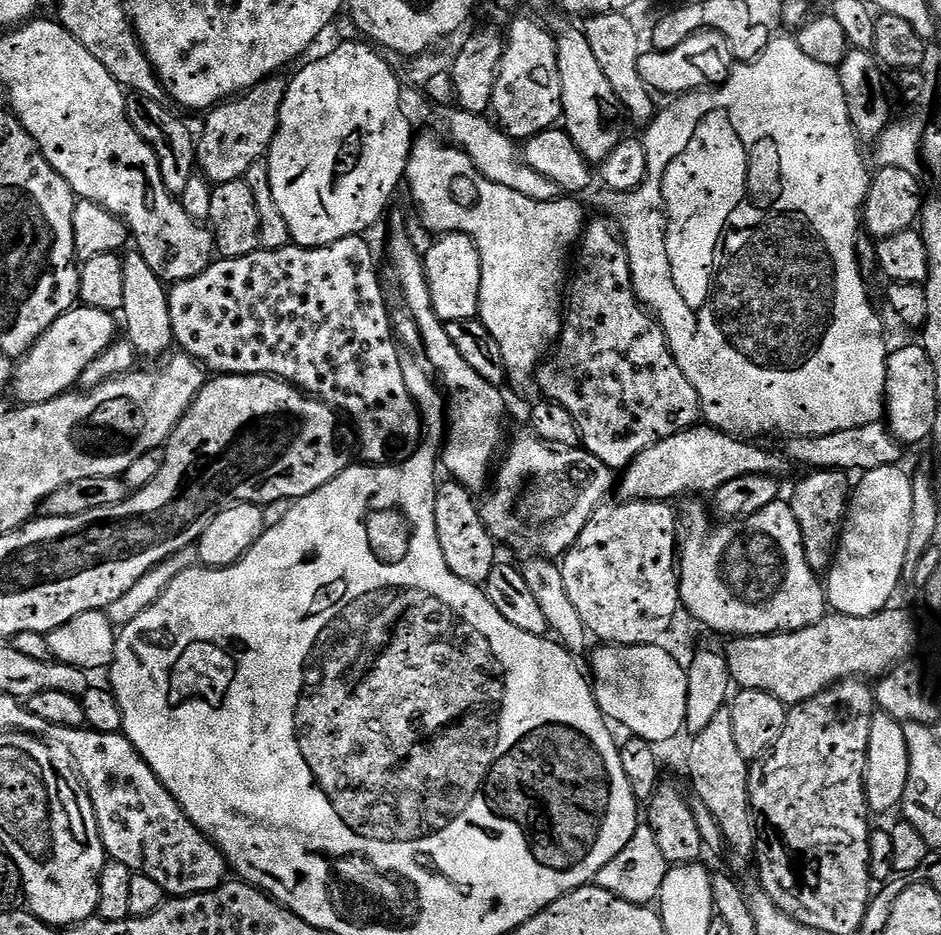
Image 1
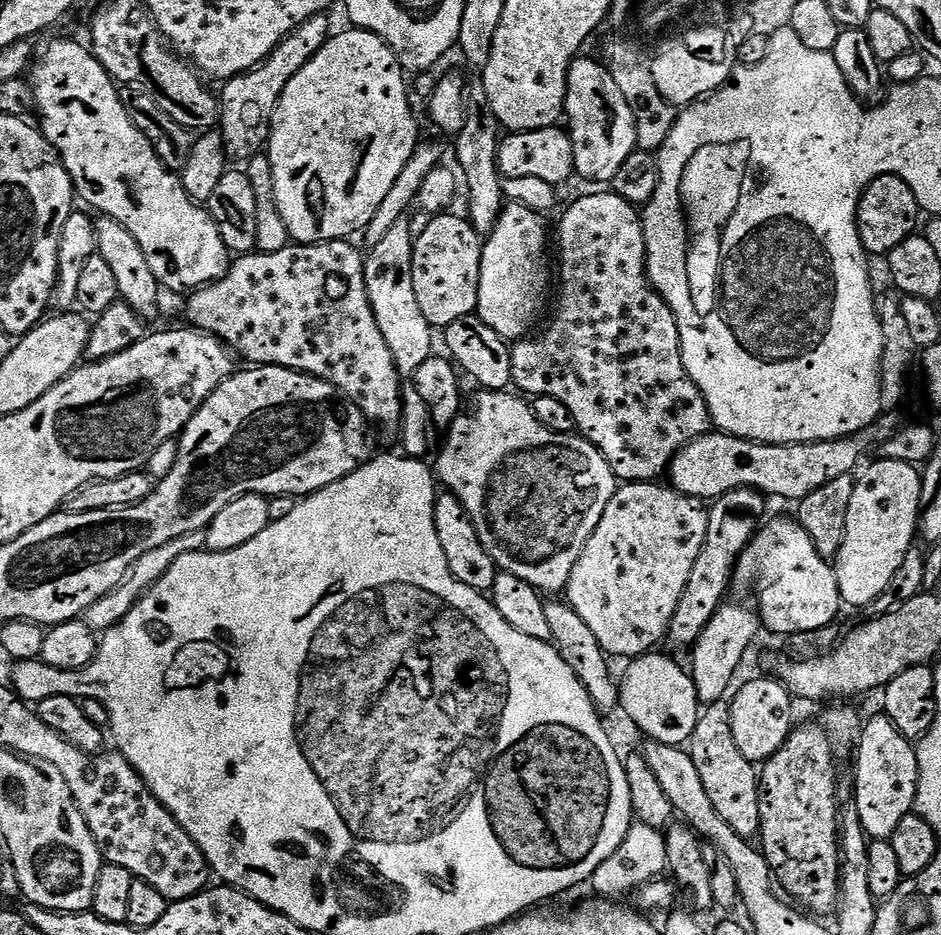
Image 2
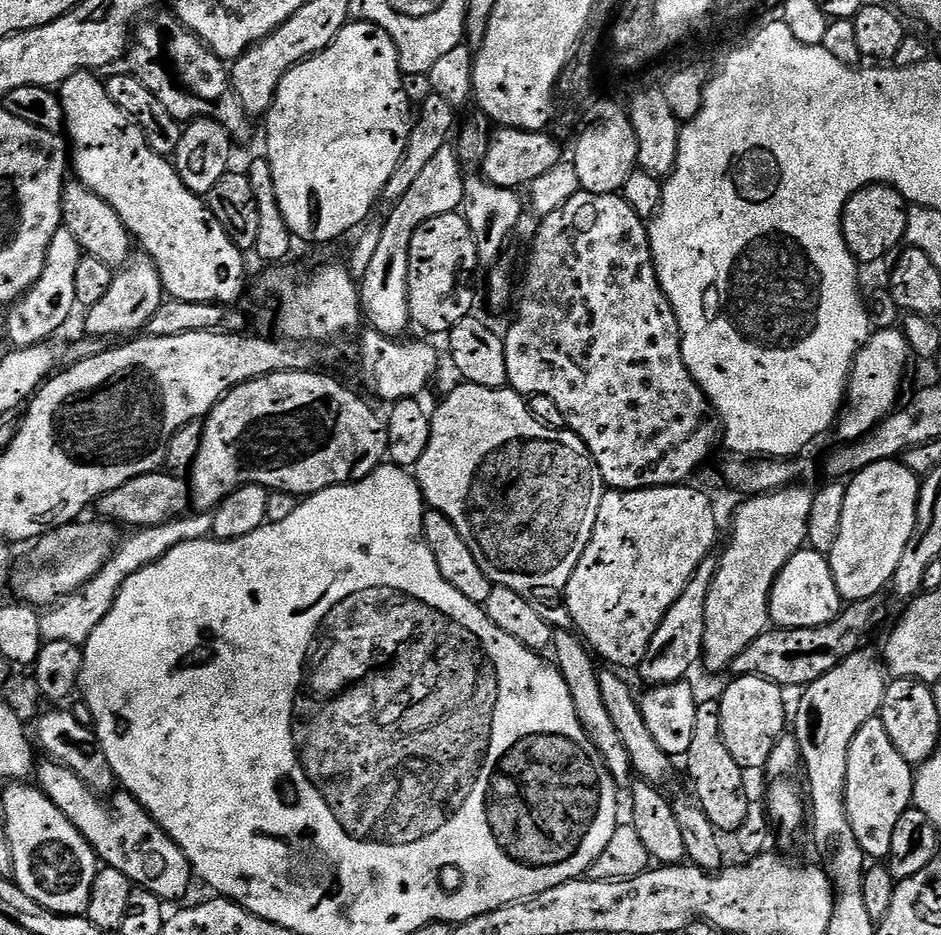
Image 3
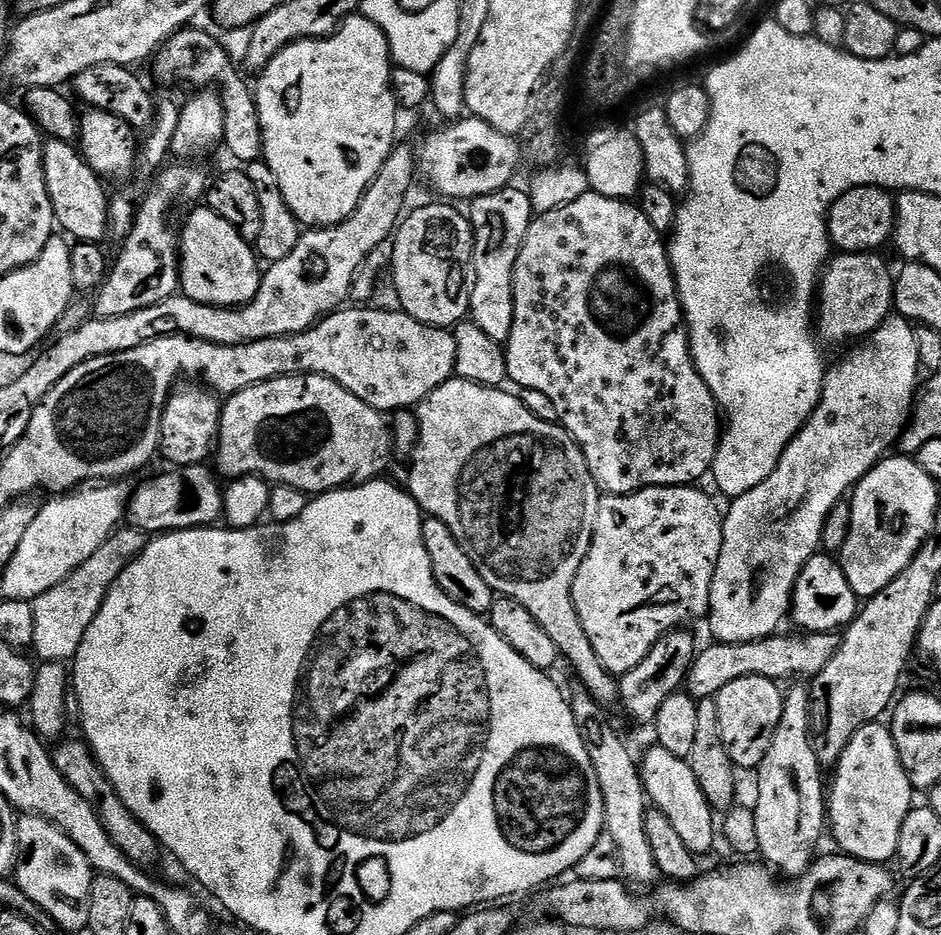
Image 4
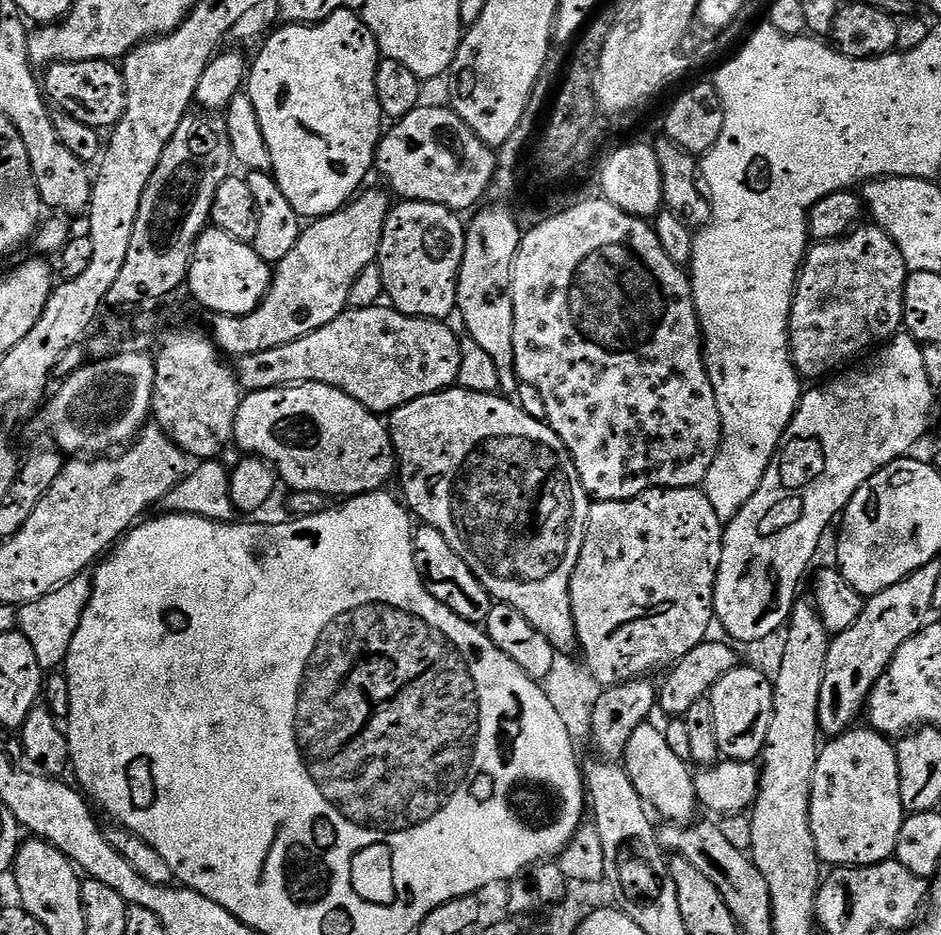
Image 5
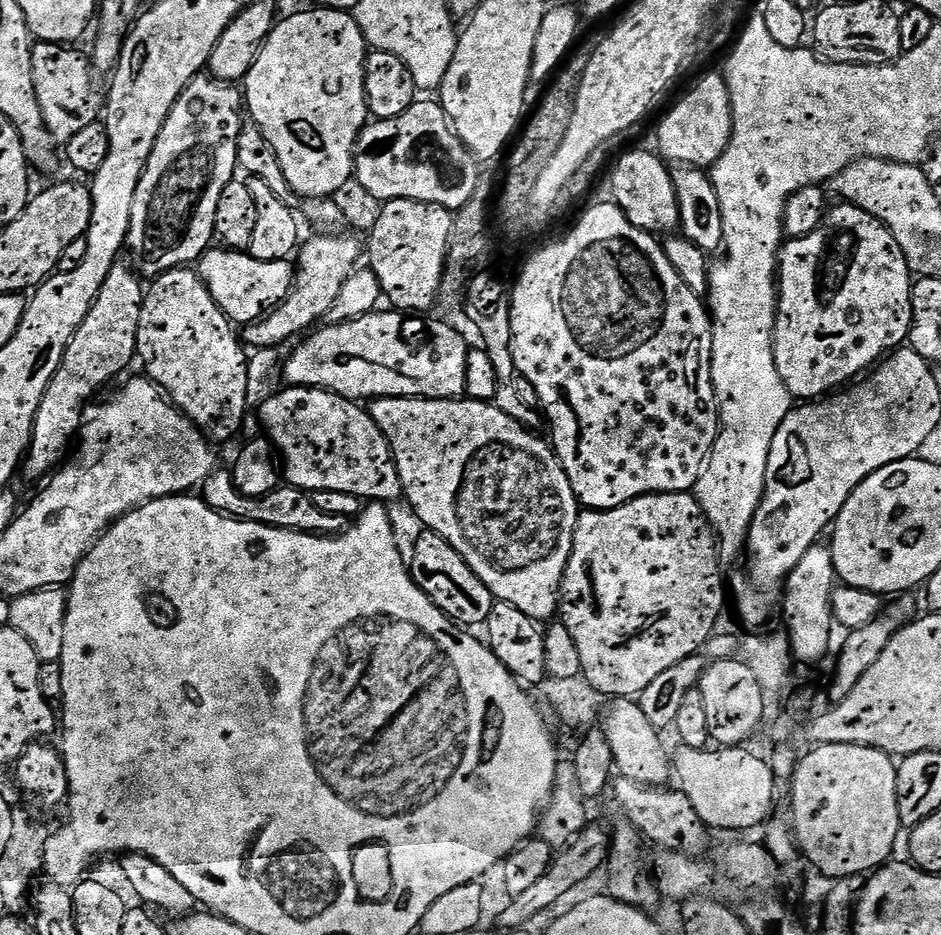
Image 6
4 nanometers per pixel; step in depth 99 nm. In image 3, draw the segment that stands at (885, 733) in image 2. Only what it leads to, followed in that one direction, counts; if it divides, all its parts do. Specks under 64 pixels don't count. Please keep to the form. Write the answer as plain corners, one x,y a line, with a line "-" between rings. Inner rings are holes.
880,719
866,722
866,726
854,734
854,742
850,742
850,762
846,766
846,814
865,857
886,858
890,854
894,825
912,804
913,779
913,765
898,754

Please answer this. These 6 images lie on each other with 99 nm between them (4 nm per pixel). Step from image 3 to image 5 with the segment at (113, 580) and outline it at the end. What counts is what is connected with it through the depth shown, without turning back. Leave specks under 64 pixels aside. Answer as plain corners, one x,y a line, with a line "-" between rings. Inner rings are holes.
81,574
62,587
54,589
50,594
29,604
19,605
18,631
26,638
26,642
30,642
30,646
34,646
34,655
37,656
41,668
56,670
63,665
68,657
70,642
74,642
78,622
82,622
82,614
90,602
91,593
91,579

